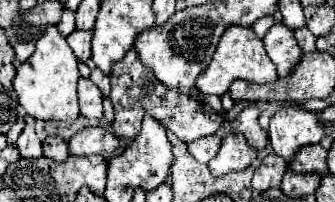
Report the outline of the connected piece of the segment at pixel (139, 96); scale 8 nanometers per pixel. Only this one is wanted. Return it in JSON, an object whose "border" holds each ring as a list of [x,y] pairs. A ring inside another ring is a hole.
{"border":[[[132,48],[120,62],[116,62],[112,66],[110,72],[110,98],[114,104],[114,134],[120,138],[126,138],[128,142],[138,134],[140,124],[142,124],[142,116],[144,114],[152,114],[156,120],[160,120],[160,124],[168,130],[172,130],[182,142],[192,142],[196,138],[202,136],[210,136],[216,134],[222,118],[204,102],[198,102],[190,96],[180,94],[178,90],[168,90],[164,88],[164,84],[160,84],[152,70],[144,68],[142,62],[138,60],[136,50]]]}

